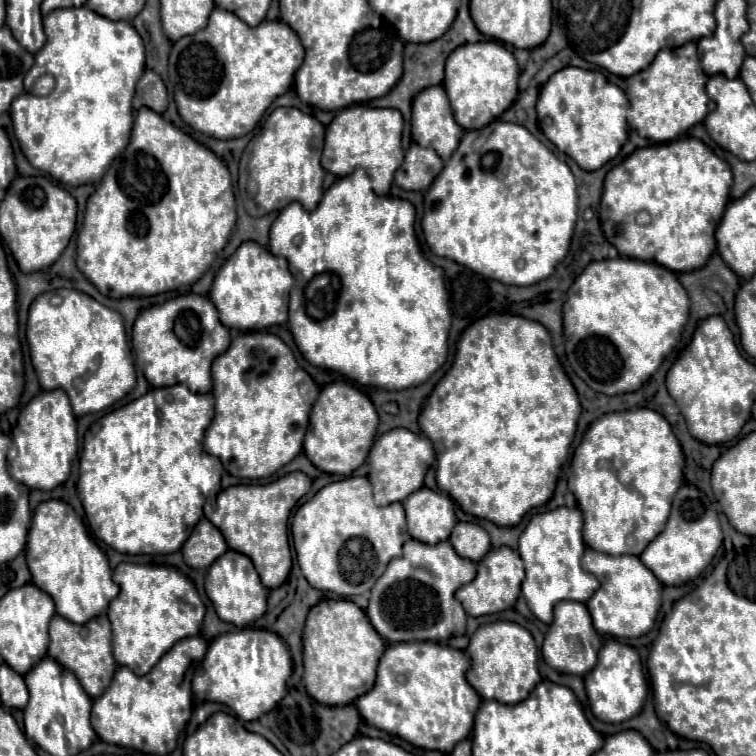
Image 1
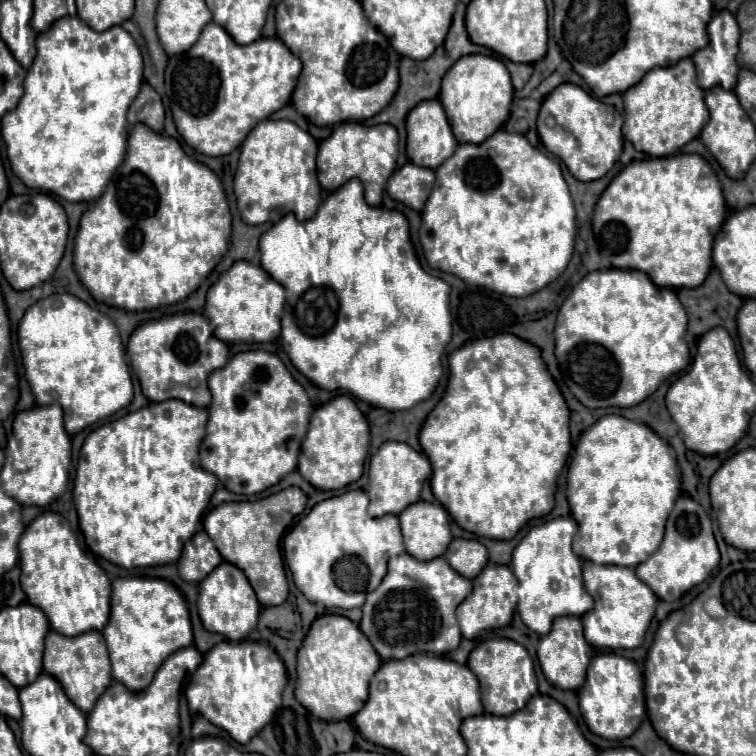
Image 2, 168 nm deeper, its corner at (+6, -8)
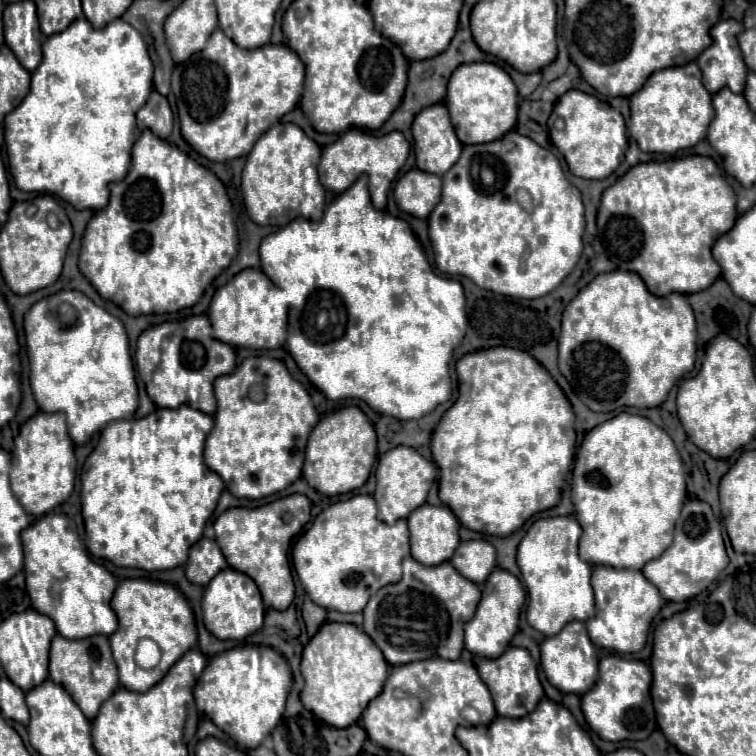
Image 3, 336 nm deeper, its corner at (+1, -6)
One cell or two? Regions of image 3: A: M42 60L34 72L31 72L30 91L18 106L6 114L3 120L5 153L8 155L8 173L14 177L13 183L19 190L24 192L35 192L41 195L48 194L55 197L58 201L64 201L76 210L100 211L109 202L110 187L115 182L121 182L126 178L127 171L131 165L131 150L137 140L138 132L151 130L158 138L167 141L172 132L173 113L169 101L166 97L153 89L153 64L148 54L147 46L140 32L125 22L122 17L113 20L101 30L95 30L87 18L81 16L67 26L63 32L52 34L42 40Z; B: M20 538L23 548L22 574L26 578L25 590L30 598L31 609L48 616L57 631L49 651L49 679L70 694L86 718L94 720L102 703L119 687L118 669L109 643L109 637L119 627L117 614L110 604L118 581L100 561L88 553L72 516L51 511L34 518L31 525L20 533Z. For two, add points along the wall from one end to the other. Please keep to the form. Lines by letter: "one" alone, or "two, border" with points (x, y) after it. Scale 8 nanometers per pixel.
A: two, border (153, 89), (146, 98), (145, 104), (135, 114), (138, 131)
B: two, border (57, 633), (70, 639), (95, 634), (108, 637)

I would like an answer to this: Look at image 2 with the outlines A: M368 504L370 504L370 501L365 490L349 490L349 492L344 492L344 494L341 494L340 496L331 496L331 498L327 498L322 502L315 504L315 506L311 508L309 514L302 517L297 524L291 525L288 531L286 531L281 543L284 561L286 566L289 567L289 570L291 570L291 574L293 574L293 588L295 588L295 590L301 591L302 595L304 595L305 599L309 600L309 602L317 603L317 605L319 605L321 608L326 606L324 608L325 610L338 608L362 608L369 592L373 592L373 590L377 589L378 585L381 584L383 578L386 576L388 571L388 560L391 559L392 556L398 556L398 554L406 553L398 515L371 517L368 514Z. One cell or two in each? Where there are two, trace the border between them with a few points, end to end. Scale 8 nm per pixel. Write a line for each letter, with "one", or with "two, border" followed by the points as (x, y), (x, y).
A: one

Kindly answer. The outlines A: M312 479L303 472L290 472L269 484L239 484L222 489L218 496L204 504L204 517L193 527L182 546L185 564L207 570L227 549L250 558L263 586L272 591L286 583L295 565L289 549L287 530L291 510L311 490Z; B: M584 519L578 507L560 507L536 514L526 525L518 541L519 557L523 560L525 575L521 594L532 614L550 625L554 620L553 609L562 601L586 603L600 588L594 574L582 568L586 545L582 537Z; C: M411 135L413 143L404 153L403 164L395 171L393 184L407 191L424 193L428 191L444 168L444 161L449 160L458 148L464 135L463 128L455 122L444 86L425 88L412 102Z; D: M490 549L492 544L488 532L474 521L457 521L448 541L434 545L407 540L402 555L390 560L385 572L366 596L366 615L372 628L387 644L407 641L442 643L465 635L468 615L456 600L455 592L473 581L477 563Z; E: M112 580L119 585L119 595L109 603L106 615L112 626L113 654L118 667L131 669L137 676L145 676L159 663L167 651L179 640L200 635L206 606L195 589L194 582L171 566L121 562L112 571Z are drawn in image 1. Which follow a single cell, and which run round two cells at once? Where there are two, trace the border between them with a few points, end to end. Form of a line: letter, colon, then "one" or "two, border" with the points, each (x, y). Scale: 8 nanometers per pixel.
A: two, border (203, 517), (206, 517), (218, 530), (228, 548)
B: one
C: two, border (413, 142), (424, 147), (430, 147), (444, 160)
D: two, border (447, 542), (458, 555), (476, 563)
E: one

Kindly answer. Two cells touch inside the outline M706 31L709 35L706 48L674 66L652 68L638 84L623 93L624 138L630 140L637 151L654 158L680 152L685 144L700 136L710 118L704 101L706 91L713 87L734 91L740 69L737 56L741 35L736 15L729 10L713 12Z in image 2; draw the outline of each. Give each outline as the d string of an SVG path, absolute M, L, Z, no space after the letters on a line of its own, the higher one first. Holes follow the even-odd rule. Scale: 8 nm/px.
M729 10L713 12L712 20L708 22L706 31L709 35L709 45L691 55L699 86L706 91L713 87L734 91L740 69L737 56L741 35L736 15Z
M690 58L679 60L674 66L657 66L643 76L638 84L628 88L623 95L624 138L630 140L637 151L645 152L649 157L662 158L680 152L690 140L700 136L702 128L710 118L704 96L706 90L699 86L694 62Z

